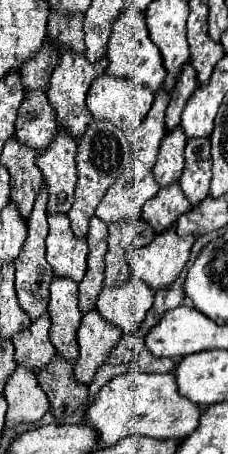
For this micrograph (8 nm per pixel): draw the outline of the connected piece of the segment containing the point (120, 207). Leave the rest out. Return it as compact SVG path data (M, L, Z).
M130 148L130 166L108 188L106 196L96 208L96 216L106 224L114 224L118 220L128 220L128 218L142 218L144 202L156 196L156 192L160 190L152 174L153 167L154 164L148 168L140 160L132 158L132 148Z

